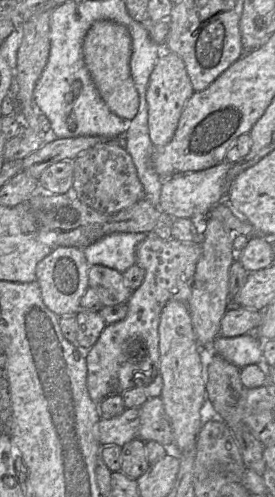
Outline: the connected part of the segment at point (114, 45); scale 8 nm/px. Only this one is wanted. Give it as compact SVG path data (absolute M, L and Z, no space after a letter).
M109 20L96 21L82 46L85 65L108 108L125 121L132 120L139 108L139 95L130 74L131 37L128 29Z

